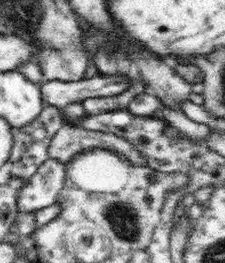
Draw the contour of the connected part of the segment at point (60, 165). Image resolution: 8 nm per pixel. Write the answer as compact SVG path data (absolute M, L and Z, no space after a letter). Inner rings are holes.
M49 157L17 191L18 210L37 213L56 202L66 181L66 163Z

